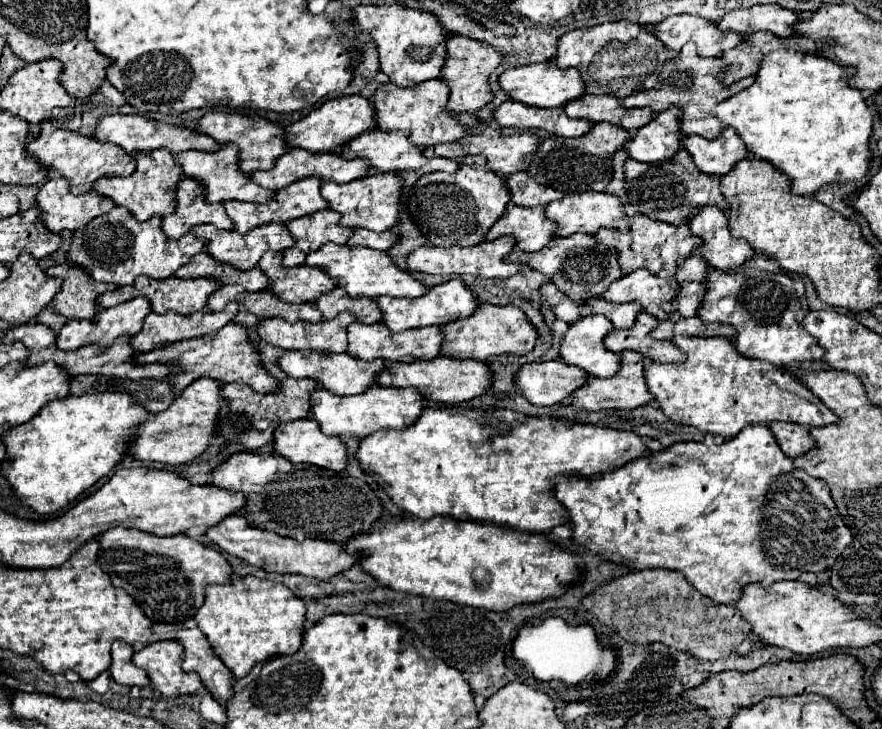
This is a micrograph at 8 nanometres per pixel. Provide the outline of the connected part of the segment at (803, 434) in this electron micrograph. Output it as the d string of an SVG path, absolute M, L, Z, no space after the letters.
M774 421L768 427L772 429L780 449L792 459L796 459L796 457L804 455L806 451L810 451L812 447L816 447L816 441L812 439L808 427L802 427L796 423L784 423L784 421Z

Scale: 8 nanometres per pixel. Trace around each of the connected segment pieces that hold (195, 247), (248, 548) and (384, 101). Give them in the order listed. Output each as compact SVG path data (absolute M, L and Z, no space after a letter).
M114 207L110 213L96 217L84 229L78 229L74 233L68 257L74 265L84 267L92 275L92 279L116 283L122 287L132 285L140 275L154 279L174 277L184 263L190 263L192 255L204 251L206 251L204 239L194 237L192 233L184 235L178 241L168 239L162 231L162 217L152 217L142 223L136 221L136 217L130 215L128 209Z
M230 515L220 525L208 529L206 539L210 543L214 543L216 547L220 547L222 551L226 551L234 557L240 557L242 561L246 561L254 567L260 567L264 571L298 573L298 575L316 577L322 581L328 581L334 575L352 569L362 559L360 553L348 553L340 543L332 543L332 541L324 541L324 539L306 539L306 541L298 543L294 539L276 535L274 531L254 529L242 515Z
M428 79L410 89L402 89L402 87L396 87L394 83L386 83L374 93L374 97L370 101L376 107L378 129L412 131L410 141L416 143L418 147L426 149L426 147L432 147L438 143L452 143L454 139L462 139L464 135L470 135L470 129L466 125L462 125L454 113L446 111L448 95L450 95L448 85L442 79Z

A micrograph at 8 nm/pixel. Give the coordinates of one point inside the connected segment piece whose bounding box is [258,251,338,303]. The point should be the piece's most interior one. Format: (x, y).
(303, 284)

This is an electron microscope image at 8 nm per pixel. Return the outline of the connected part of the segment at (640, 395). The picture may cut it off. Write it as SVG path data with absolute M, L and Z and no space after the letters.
M624 351L620 353L622 367L612 379L588 379L588 385L578 389L570 399L574 407L586 409L586 411L600 411L600 409L636 409L642 405L648 405L654 397L646 385L644 379L644 357L636 351Z

